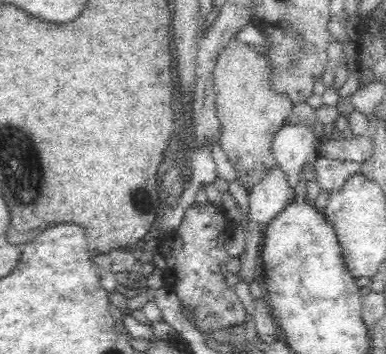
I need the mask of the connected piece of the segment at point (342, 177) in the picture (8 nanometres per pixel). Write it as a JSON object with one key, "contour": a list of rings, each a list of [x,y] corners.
{"contour":[[[318,157],[313,161],[314,178],[320,192],[340,190],[347,179],[358,173],[358,163],[339,158]]]}

